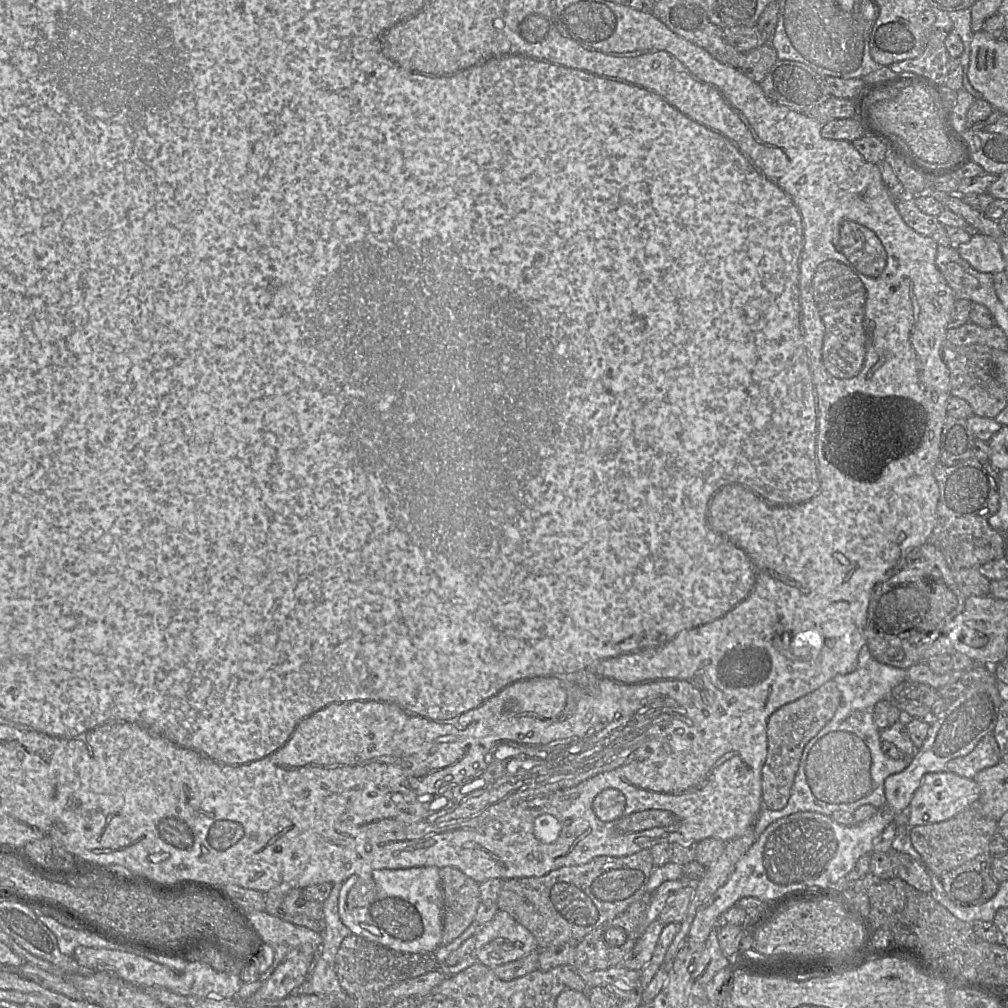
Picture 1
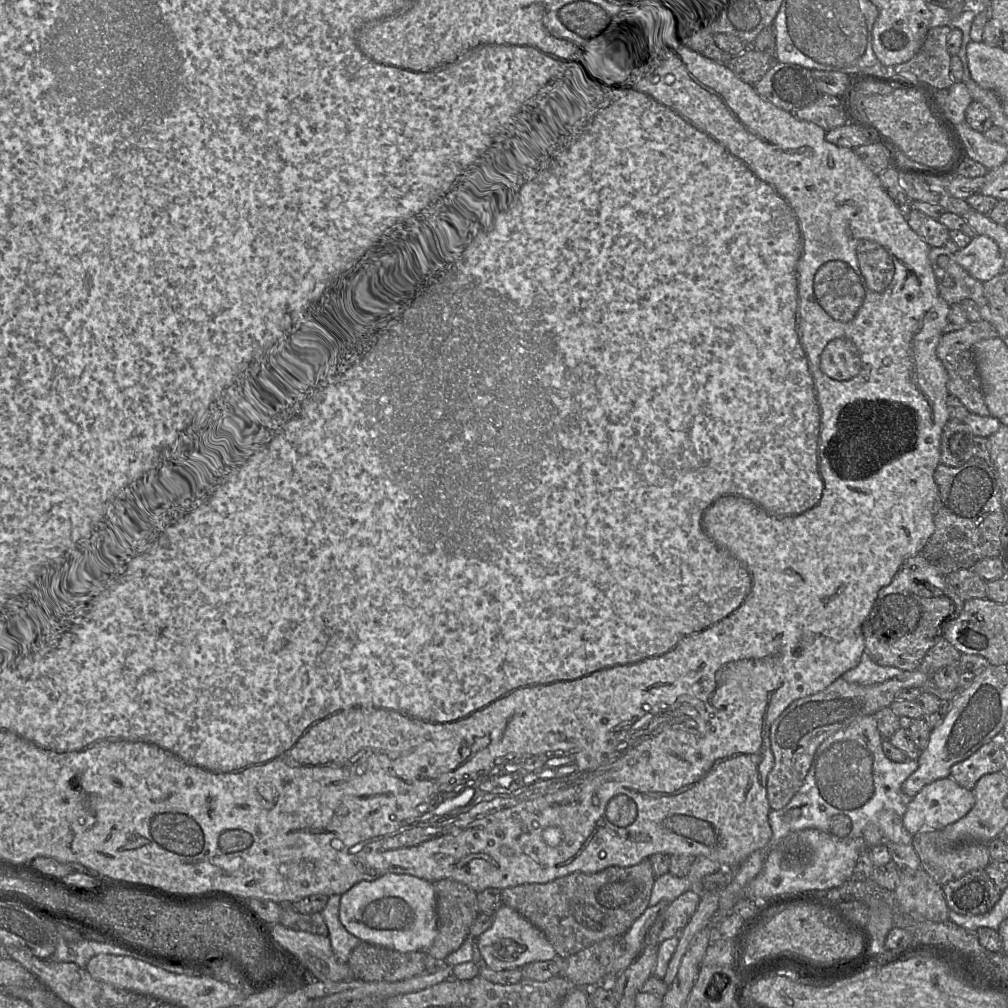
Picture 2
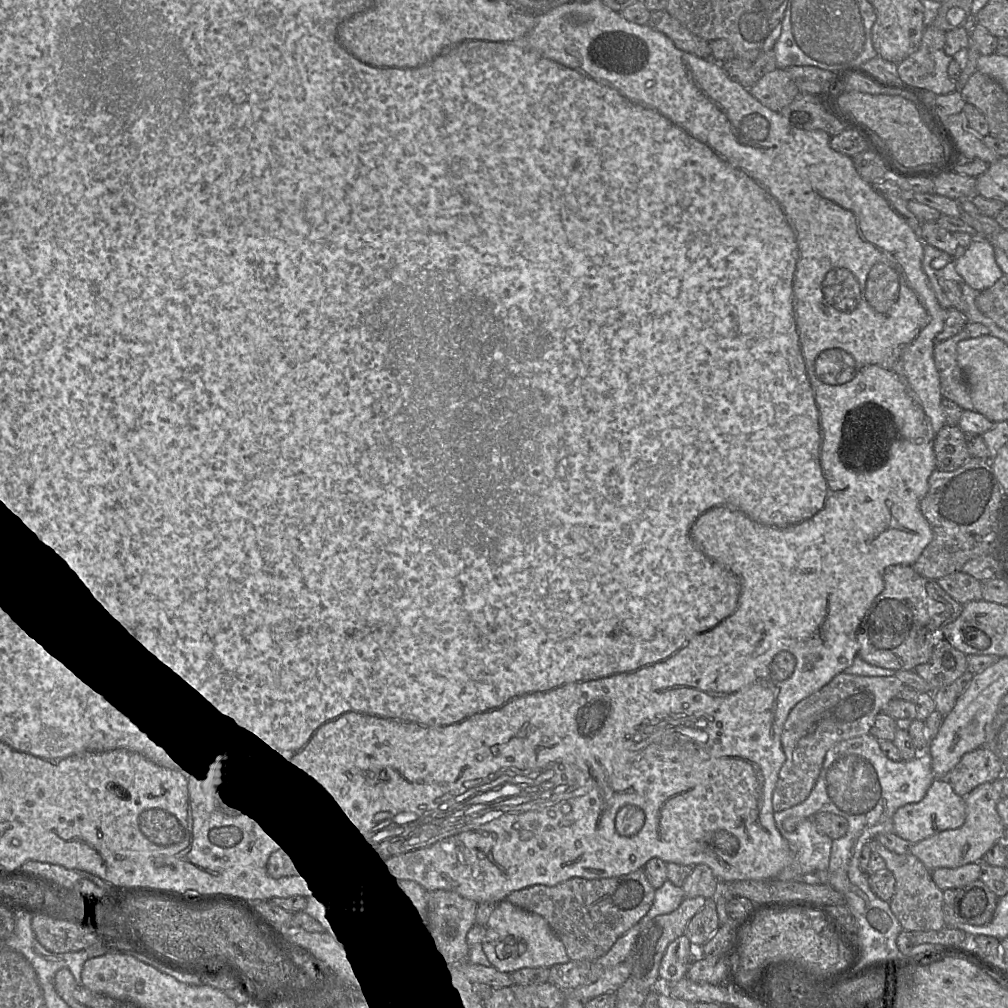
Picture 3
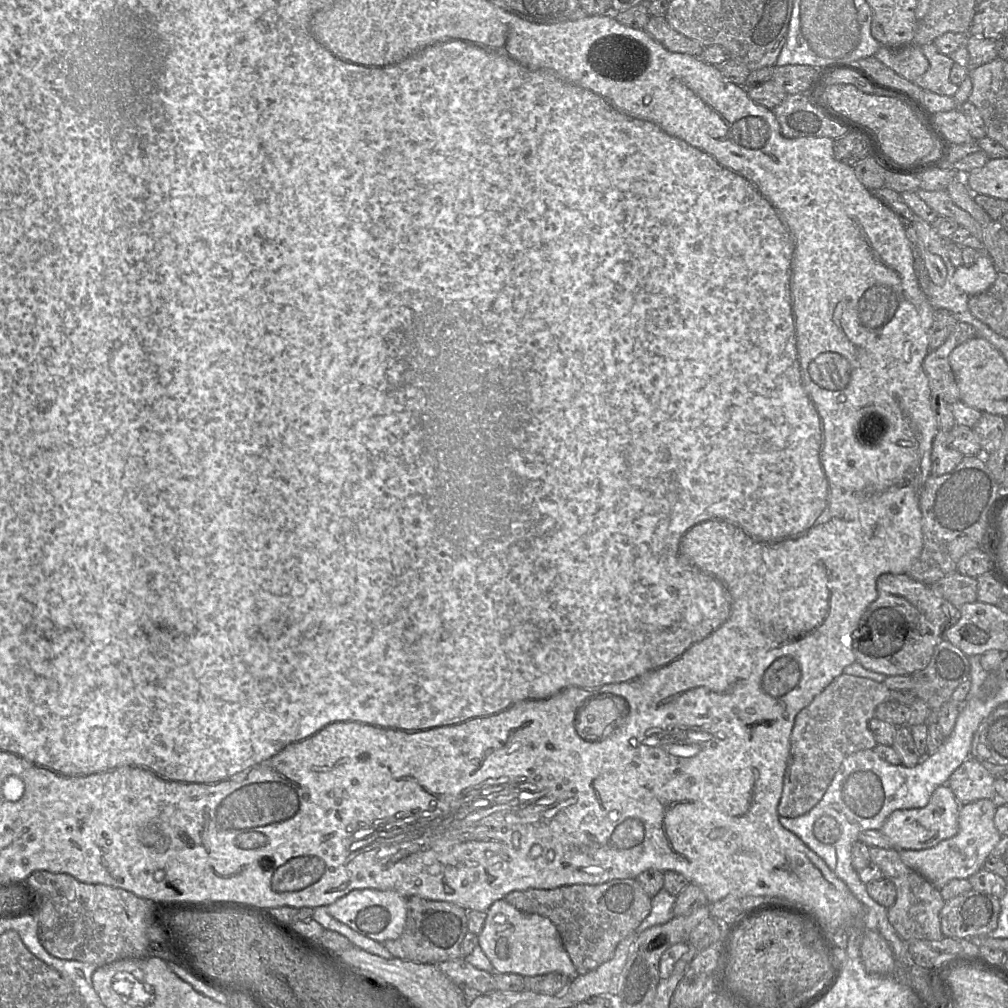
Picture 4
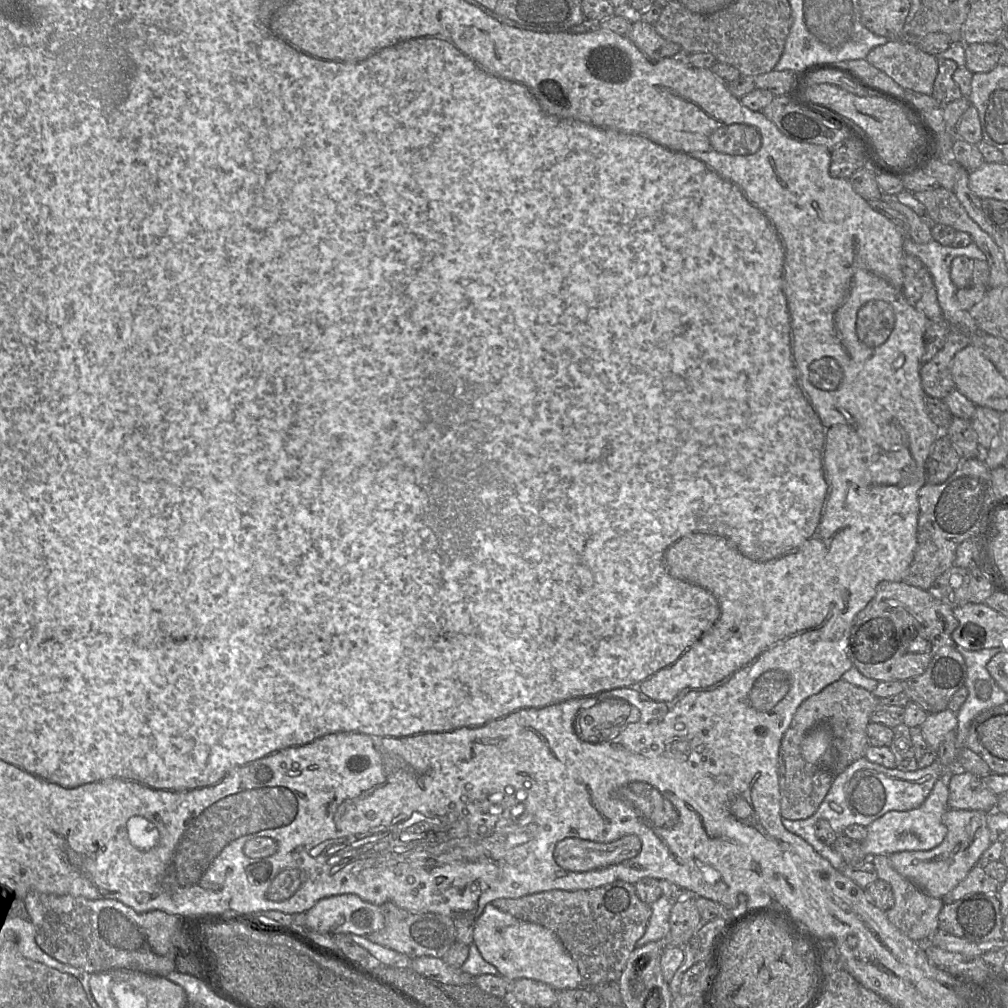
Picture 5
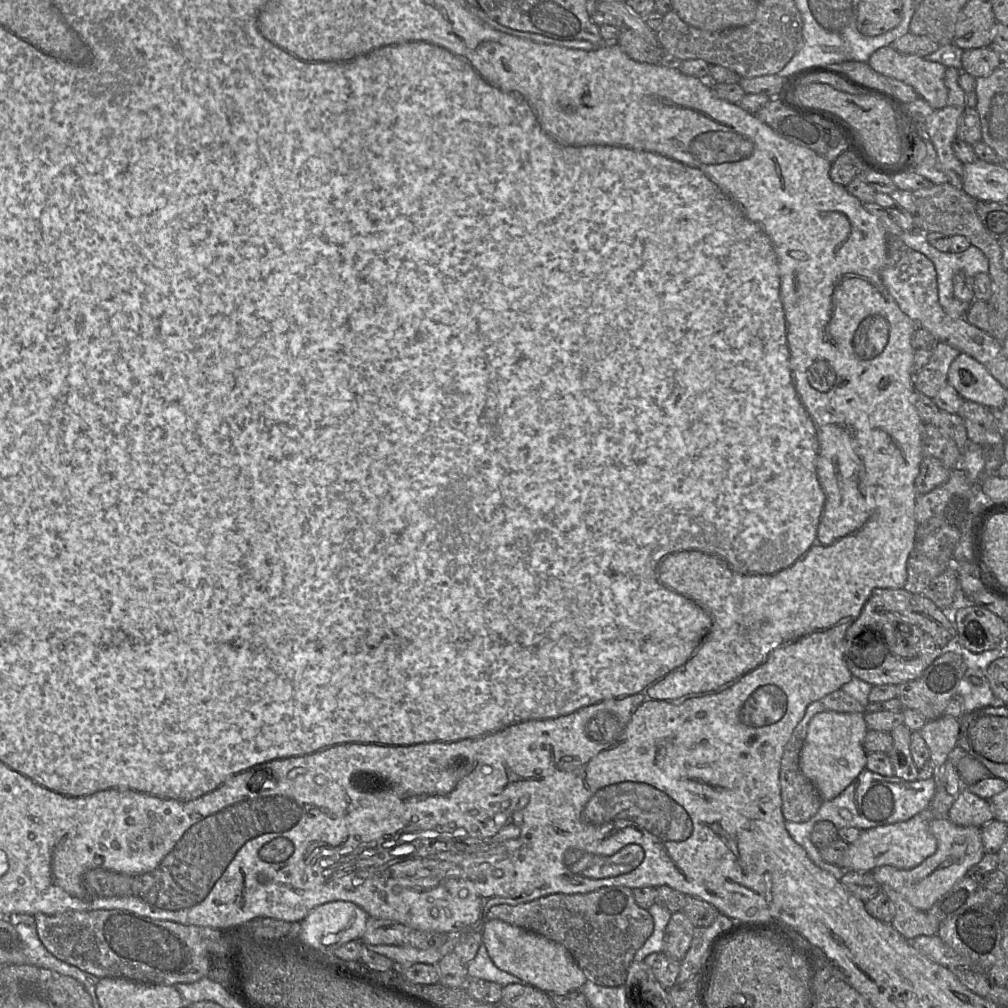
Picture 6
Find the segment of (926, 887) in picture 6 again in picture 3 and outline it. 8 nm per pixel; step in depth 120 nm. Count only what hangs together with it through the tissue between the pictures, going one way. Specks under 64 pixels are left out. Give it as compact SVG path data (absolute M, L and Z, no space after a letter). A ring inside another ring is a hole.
M987 782L977 786L965 798L966 818L964 824L957 829L941 831L913 844L910 853L918 858L932 872L938 868L958 868L969 863L980 862L985 853L992 848L1003 835L1005 827L997 812L996 806L1003 797L997 782Z

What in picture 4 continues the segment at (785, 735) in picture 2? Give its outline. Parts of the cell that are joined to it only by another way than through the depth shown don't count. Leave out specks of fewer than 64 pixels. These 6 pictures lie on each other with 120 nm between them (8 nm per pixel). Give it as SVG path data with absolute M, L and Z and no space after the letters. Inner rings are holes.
M843 673L796 715L790 736L790 754L783 779L783 790L778 805L779 816L795 818L808 813L822 799L846 757L861 750L873 749L877 745L869 728L869 722L875 717L877 706L890 700L890 695L891 690L884 682Z

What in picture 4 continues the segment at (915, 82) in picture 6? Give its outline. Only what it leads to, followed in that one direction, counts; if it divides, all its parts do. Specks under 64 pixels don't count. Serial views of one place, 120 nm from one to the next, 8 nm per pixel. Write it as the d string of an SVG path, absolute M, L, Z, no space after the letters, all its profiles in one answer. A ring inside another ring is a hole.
M914 43L901 47L881 45L874 57L911 82L914 82L929 68L929 61L921 47Z

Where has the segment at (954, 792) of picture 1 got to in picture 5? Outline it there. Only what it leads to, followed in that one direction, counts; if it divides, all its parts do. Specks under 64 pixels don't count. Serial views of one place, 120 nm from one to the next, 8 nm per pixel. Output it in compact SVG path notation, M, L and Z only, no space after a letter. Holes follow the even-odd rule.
M941 777L920 807L909 811L891 811L875 820L866 827L867 836L861 842L865 854L868 857L890 856L904 851L929 851L940 845L947 835L942 817L948 810L948 796L947 778Z

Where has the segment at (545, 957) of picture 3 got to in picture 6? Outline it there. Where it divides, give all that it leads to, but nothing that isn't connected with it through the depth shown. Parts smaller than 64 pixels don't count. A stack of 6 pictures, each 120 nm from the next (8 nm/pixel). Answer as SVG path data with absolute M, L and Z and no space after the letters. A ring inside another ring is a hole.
M497 919L487 921L481 934L491 960L500 970L546 993L577 991L587 981L571 953L542 935Z

